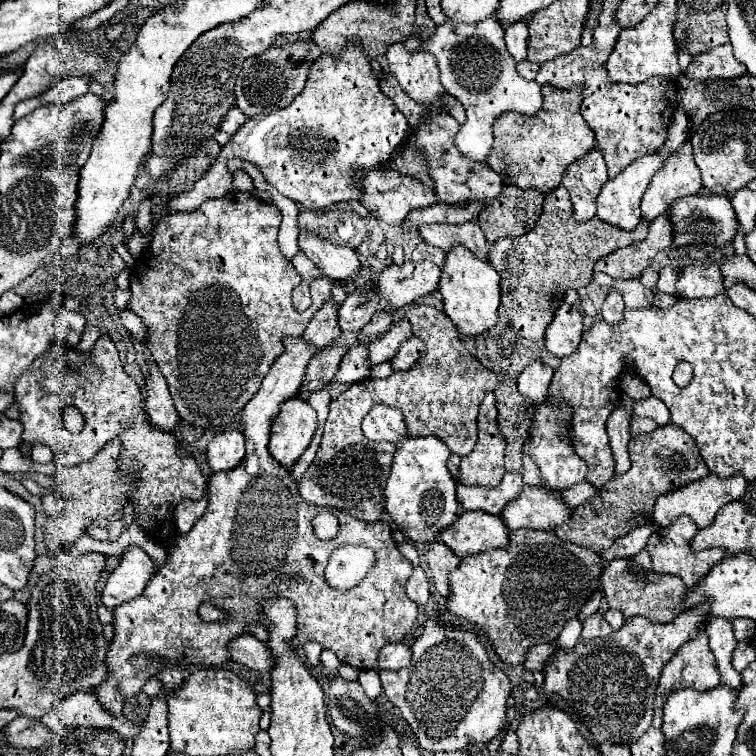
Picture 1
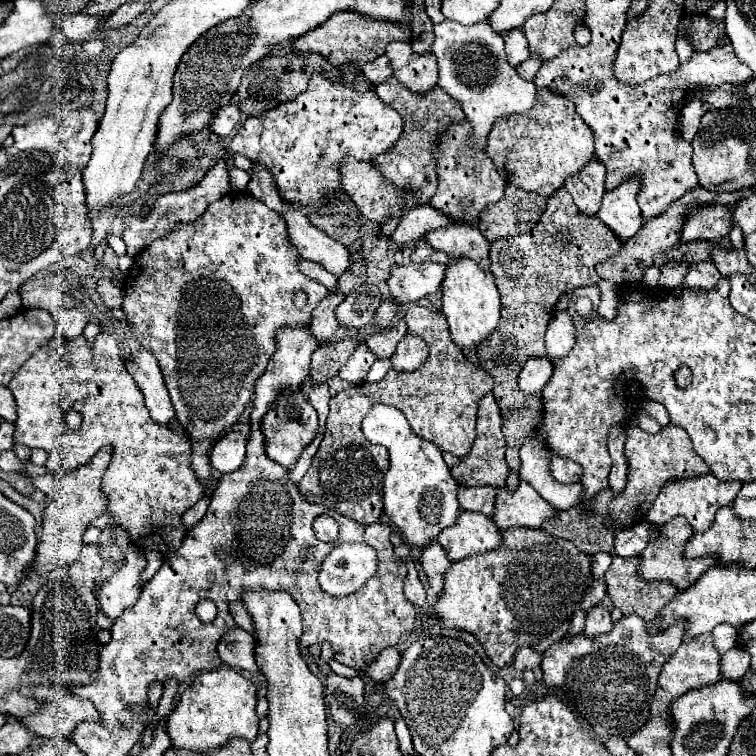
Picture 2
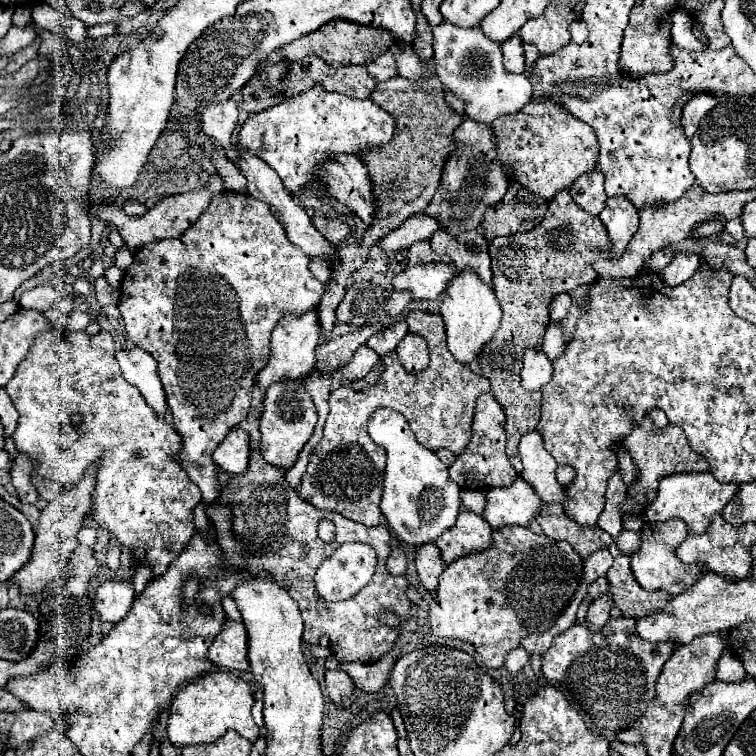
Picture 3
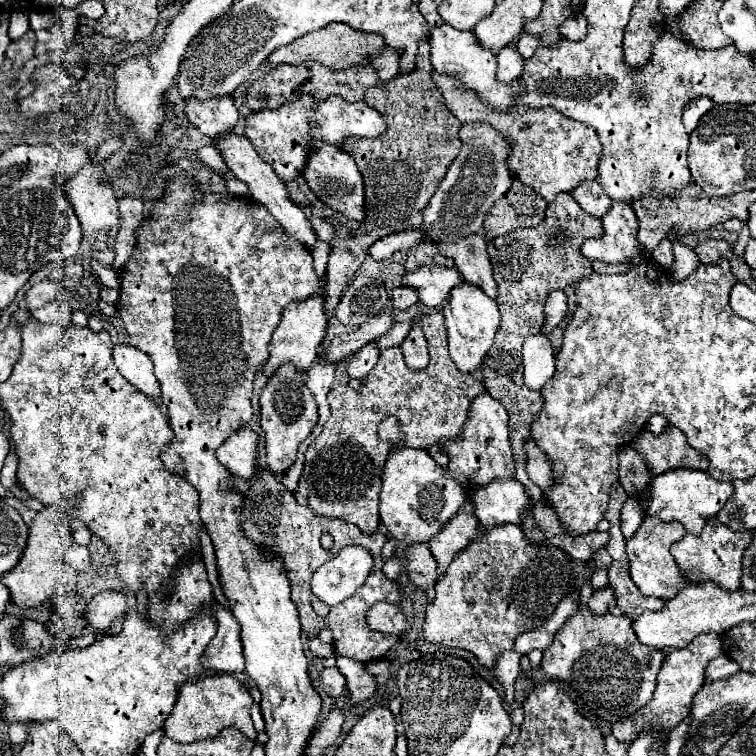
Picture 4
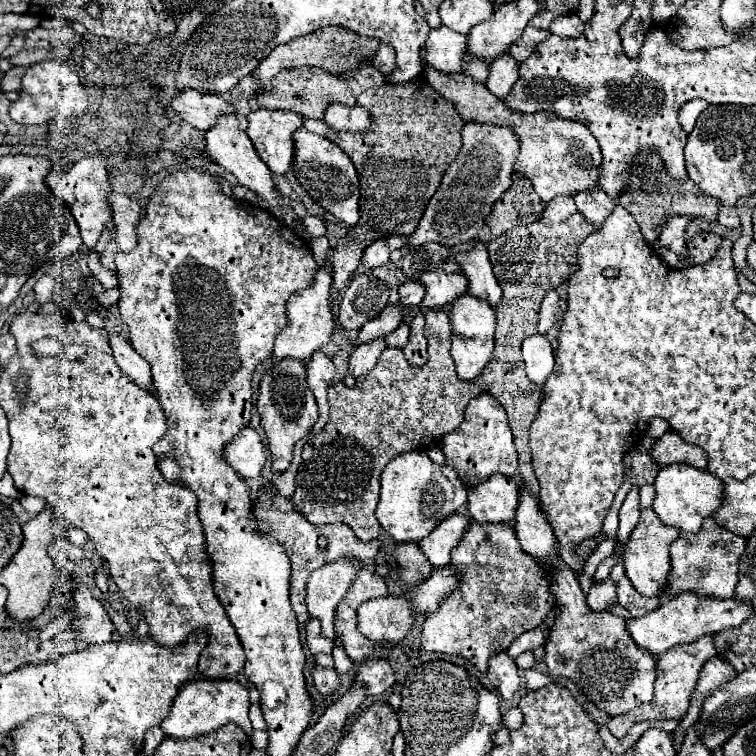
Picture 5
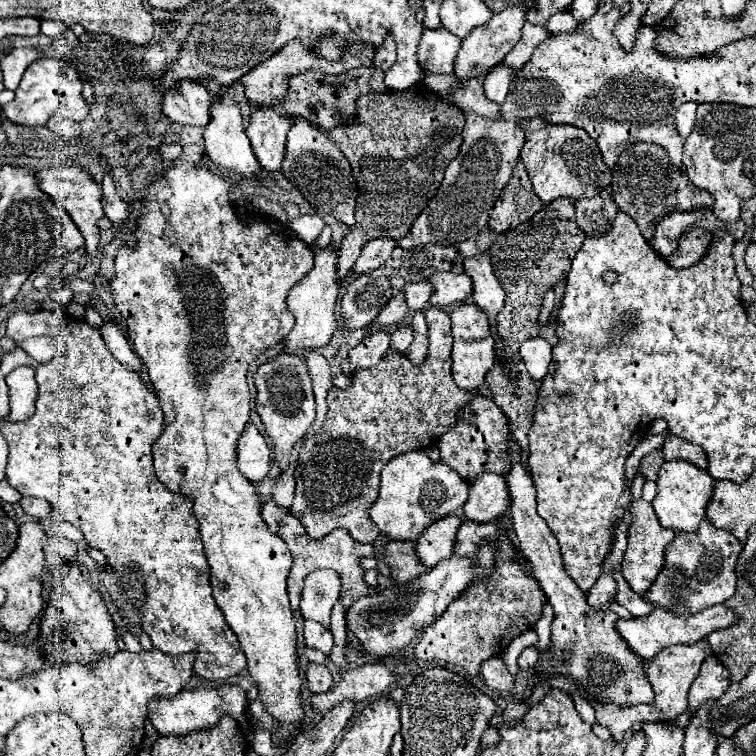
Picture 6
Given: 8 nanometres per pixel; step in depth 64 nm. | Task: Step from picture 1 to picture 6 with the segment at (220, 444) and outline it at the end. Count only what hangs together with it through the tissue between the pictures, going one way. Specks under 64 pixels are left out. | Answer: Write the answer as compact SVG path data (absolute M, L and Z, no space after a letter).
M246 424L240 440L238 440L238 468L240 472L252 480L260 482L268 474L270 466L270 450L266 448L266 438L254 424Z

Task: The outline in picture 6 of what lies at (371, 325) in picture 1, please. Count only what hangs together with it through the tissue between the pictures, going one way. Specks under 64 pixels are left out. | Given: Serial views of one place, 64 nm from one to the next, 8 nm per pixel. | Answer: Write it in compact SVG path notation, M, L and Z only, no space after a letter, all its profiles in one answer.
M428 280L418 283L407 283L404 286L406 292L406 302L410 310L422 310L428 306L428 300L432 296L432 284Z

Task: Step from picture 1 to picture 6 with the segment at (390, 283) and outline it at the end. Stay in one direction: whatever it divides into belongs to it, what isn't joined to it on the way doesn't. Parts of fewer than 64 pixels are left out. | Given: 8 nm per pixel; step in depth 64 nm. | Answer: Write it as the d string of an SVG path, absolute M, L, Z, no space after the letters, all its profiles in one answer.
M438 272L430 278L434 286L434 294L430 298L432 306L448 306L448 304L464 304L472 296L472 280L468 274L452 274Z

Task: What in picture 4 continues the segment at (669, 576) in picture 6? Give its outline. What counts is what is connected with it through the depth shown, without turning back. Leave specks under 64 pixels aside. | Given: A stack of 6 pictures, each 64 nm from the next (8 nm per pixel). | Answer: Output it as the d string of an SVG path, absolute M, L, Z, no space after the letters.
M710 518L708 524L704 526L702 534L684 534L680 542L674 542L670 546L670 552L684 574L688 584L698 584L698 582L714 582L724 590L738 590L740 588L740 576L742 576L742 554L748 548L752 540L750 530L740 530L732 532L730 528L724 528L716 518Z

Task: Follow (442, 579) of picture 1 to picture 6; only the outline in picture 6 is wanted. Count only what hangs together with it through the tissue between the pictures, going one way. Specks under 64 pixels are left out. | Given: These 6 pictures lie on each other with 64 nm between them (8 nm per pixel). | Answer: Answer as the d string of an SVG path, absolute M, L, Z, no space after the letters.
M390 540L384 546L384 562L390 566L390 574L398 582L408 582L422 572L426 572L424 564L420 564L414 544L412 542L398 542Z

